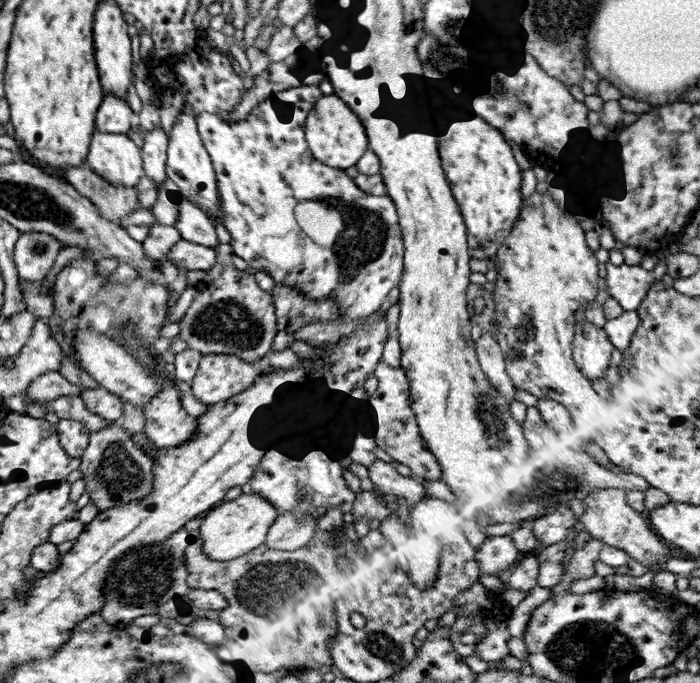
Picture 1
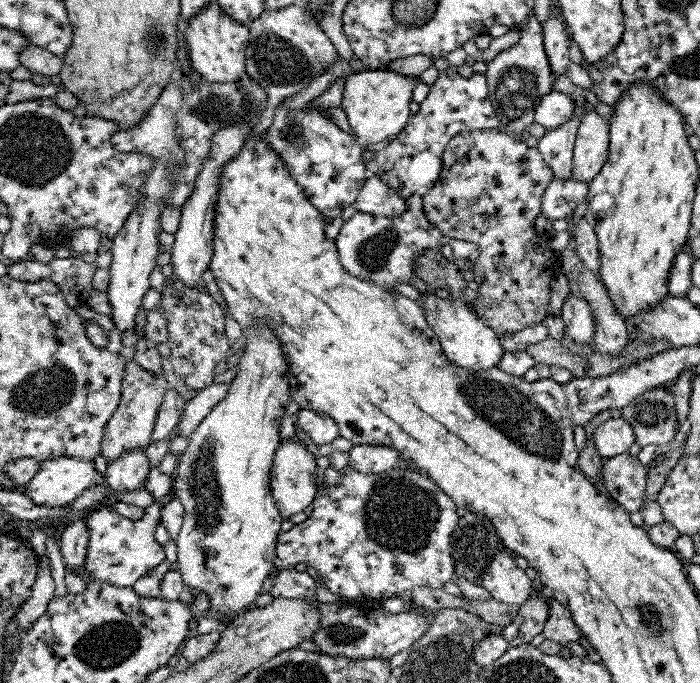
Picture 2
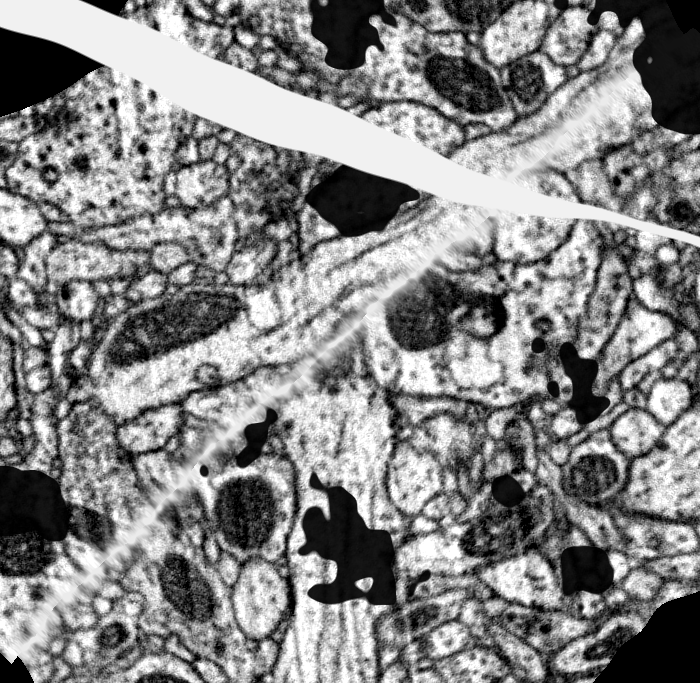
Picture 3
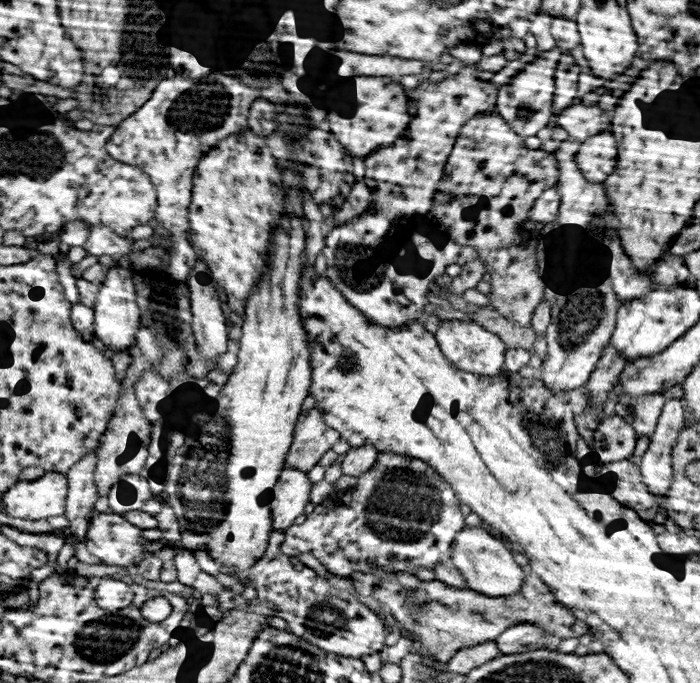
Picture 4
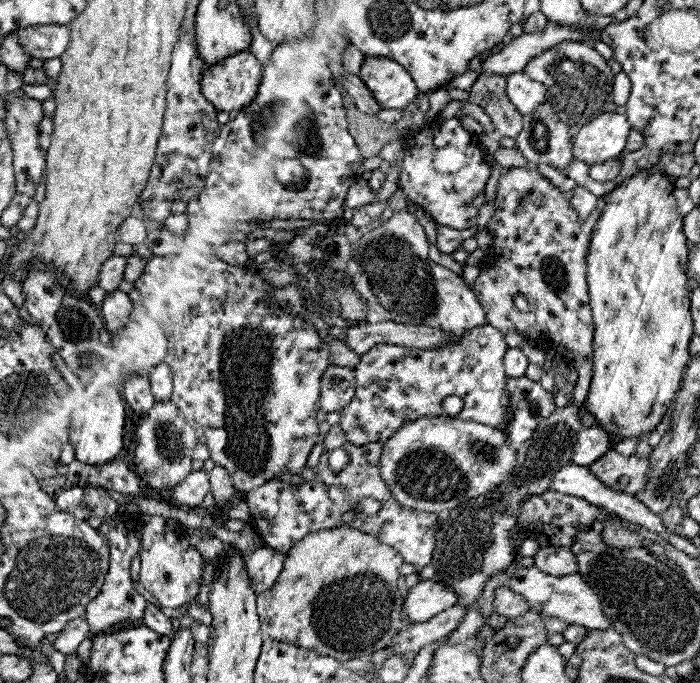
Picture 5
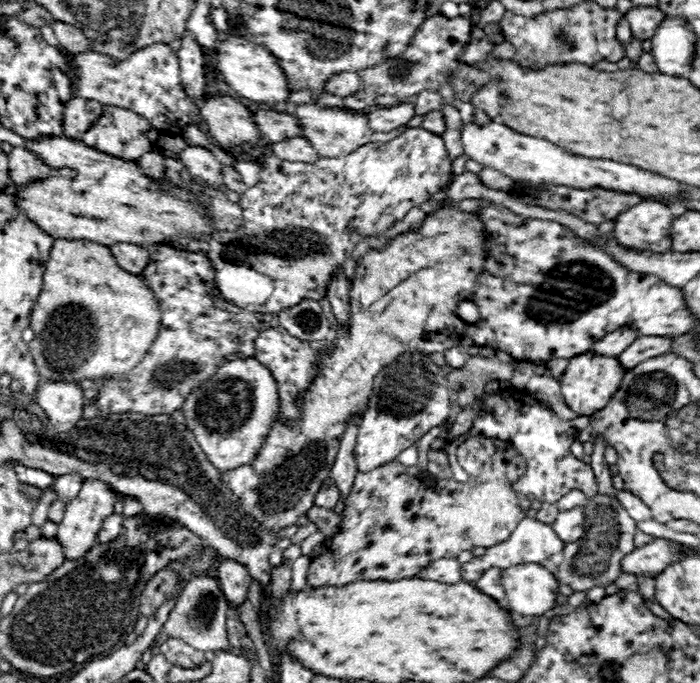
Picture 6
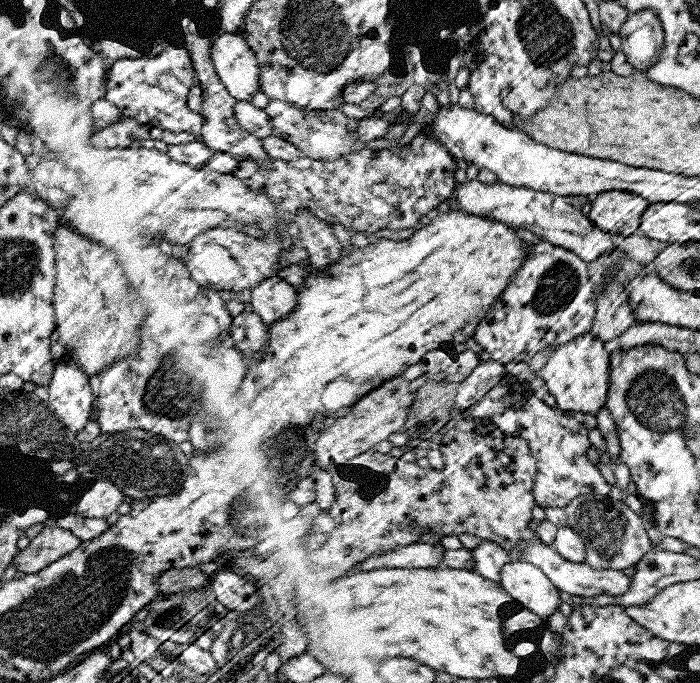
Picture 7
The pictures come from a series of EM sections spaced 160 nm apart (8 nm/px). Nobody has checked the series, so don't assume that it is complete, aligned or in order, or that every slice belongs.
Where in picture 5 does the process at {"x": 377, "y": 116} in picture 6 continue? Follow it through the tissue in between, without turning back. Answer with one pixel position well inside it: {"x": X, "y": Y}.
{"x": 116, "y": 307}

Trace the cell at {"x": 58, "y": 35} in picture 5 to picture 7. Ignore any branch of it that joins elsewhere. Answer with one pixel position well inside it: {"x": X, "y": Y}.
{"x": 641, "y": 39}

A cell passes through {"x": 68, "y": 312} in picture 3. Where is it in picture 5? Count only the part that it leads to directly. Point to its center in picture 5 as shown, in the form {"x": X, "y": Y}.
{"x": 139, "y": 395}

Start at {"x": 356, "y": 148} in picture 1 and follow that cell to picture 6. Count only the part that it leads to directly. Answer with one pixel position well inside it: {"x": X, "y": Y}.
{"x": 589, "y": 383}

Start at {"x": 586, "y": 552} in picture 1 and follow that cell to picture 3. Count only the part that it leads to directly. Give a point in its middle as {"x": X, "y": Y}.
{"x": 34, "y": 257}

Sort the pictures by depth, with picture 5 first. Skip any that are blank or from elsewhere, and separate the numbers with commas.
5, 6, 7, 2, 4, 3, 1

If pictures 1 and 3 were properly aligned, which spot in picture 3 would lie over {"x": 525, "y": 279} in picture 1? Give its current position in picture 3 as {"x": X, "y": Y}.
{"x": 269, "y": 204}

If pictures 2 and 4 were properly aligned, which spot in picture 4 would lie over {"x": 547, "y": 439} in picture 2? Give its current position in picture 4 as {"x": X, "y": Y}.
{"x": 546, "y": 436}

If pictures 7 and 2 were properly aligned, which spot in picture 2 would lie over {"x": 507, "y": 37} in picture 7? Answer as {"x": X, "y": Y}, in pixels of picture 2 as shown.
{"x": 42, "y": 195}

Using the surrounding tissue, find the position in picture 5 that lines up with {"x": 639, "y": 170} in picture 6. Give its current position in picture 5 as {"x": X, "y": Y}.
{"x": 161, "y": 79}

